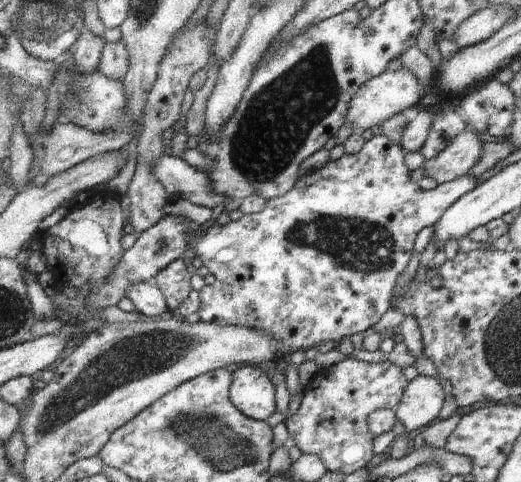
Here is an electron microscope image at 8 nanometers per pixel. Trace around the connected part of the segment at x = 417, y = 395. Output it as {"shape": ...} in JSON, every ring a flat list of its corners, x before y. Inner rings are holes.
{"shape":[[417,376,409,382,403,401,394,408,397,418,409,432,430,424,440,411,444,392,437,376]]}

